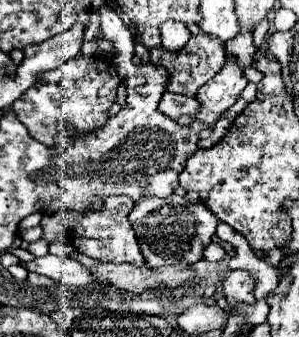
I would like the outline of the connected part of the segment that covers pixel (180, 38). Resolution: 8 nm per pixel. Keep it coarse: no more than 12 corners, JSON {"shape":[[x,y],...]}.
{"shape":[[178,21],[160,25],[164,49],[178,53],[192,33]]}

